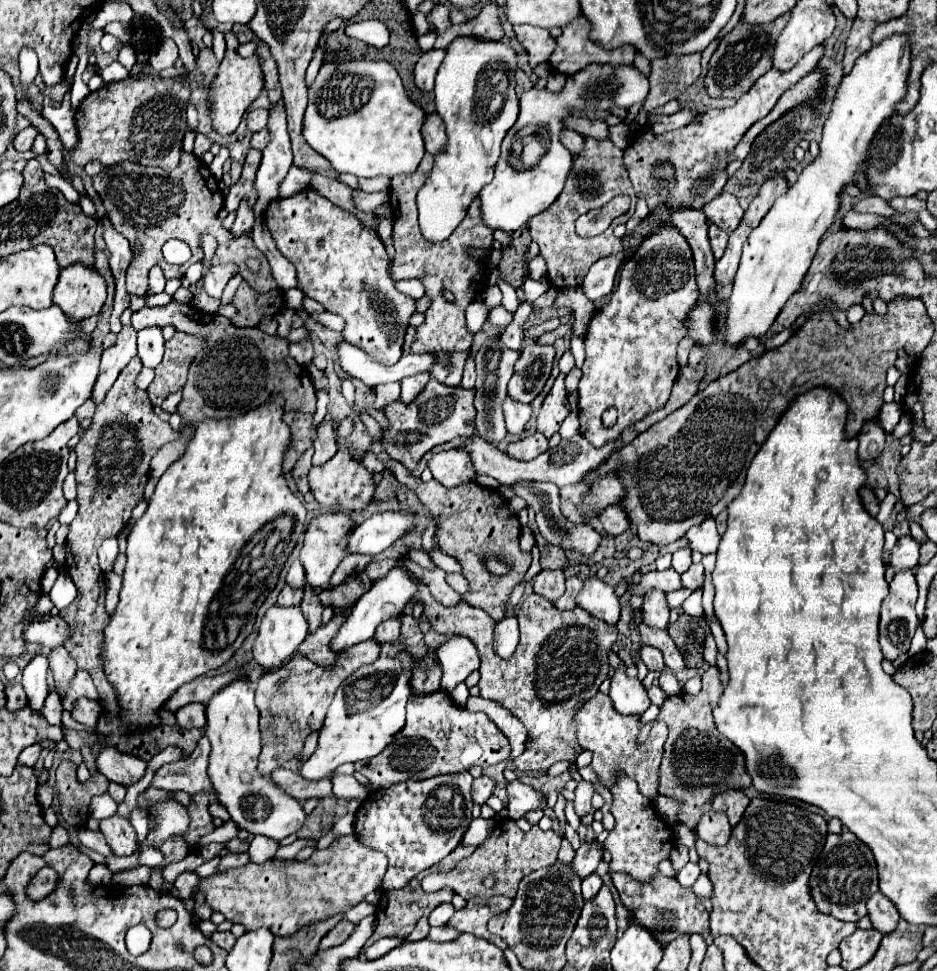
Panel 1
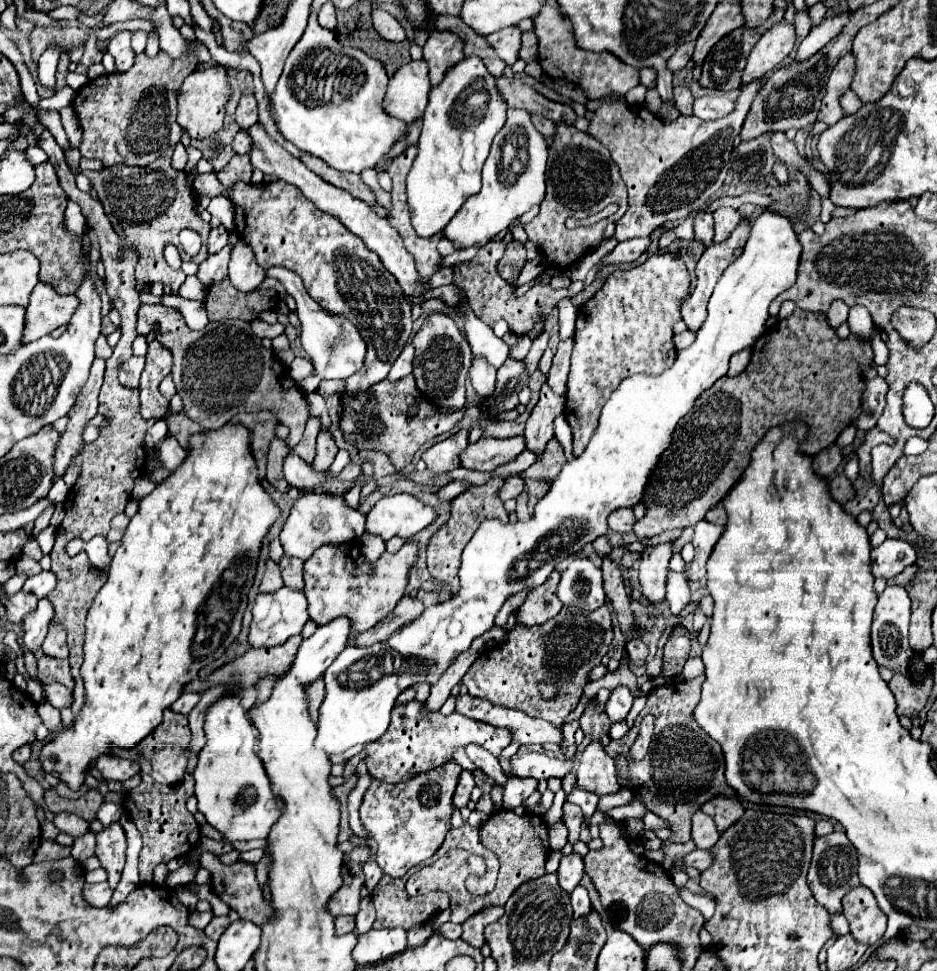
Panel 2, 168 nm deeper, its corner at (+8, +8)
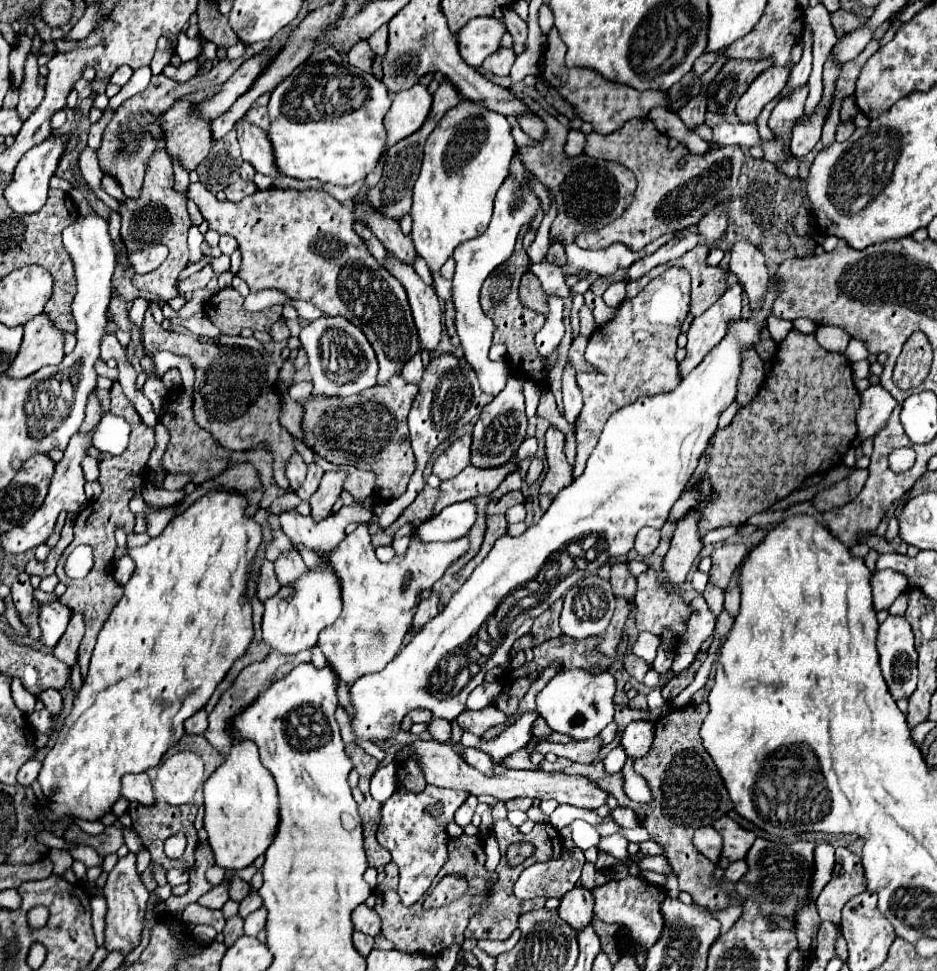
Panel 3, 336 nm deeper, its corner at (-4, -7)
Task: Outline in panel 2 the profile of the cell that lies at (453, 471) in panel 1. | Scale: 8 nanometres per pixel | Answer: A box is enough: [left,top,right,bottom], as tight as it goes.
[423,430,469,474]

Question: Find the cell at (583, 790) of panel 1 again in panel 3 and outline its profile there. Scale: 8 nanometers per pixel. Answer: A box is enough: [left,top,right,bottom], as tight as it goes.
[579,863,597,891]

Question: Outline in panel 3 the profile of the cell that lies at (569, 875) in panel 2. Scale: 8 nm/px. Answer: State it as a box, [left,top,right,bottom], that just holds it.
[557,887,593,933]

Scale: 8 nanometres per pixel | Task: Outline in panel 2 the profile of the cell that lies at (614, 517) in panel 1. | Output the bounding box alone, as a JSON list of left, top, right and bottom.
[607,508,635,532]

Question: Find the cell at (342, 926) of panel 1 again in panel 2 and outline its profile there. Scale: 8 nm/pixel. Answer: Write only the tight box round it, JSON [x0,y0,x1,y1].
[335,916,355,934]

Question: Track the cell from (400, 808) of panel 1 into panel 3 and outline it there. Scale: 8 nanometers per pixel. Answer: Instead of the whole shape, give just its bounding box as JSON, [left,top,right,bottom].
[377,785,467,905]

